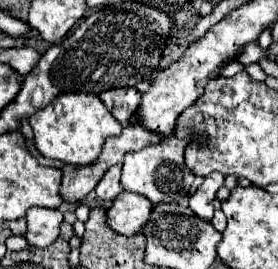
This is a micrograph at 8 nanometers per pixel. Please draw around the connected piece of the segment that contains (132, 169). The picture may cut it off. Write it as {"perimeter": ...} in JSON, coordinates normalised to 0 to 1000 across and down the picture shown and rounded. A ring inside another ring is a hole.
{"perimeter":[[[619,498],[619,506],[583,513],[583,528],[568,528],[554,543],[511,550],[496,565],[460,565],[446,580],[446,610],[439,610],[439,691],[446,691],[446,706],[511,721],[547,758],[669,736],[683,714],[683,691],[698,677],[698,647],[683,632],[669,632],[662,550],[669,550],[669,520],[647,520]]]}

